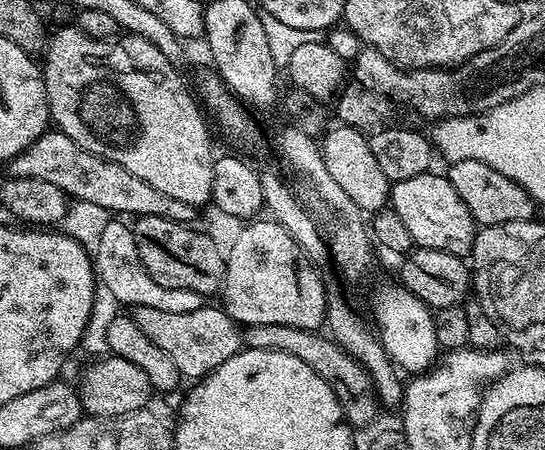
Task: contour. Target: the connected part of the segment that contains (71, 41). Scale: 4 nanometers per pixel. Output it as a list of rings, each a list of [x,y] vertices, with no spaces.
[[[68,24],[49,37],[43,51],[42,73],[48,101],[48,117],[55,129],[61,130],[74,144],[86,152],[122,164],[134,176],[144,180],[159,192],[195,208],[208,206],[212,200],[214,153],[212,134],[204,123],[201,103],[188,91],[181,71],[148,39],[125,33],[111,42],[86,36],[75,24]]]

